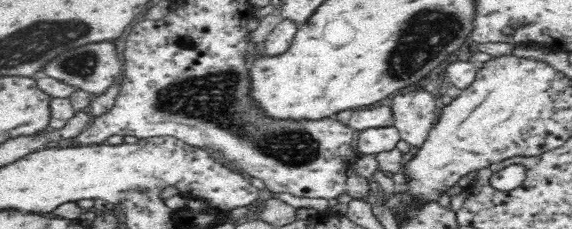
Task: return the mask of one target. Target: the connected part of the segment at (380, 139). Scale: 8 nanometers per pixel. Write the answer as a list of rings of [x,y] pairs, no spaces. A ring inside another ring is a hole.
[[[396,126],[368,127],[358,133],[358,149],[360,155],[376,155],[390,151],[401,140]]]

